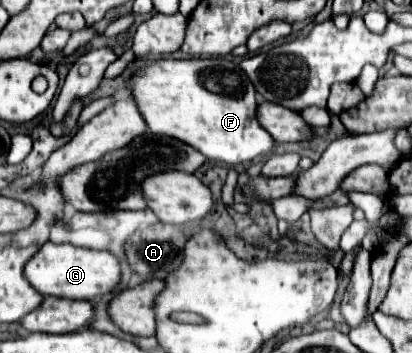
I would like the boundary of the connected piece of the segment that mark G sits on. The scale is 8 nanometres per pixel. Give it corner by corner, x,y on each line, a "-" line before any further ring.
46,242
38,254
26,264
26,278
30,278
30,284
44,296
56,296
56,298
78,298
78,300
98,300
104,294
112,294
118,284
122,282
122,270
120,262
110,252
100,250
86,250
76,248
68,242
56,244

